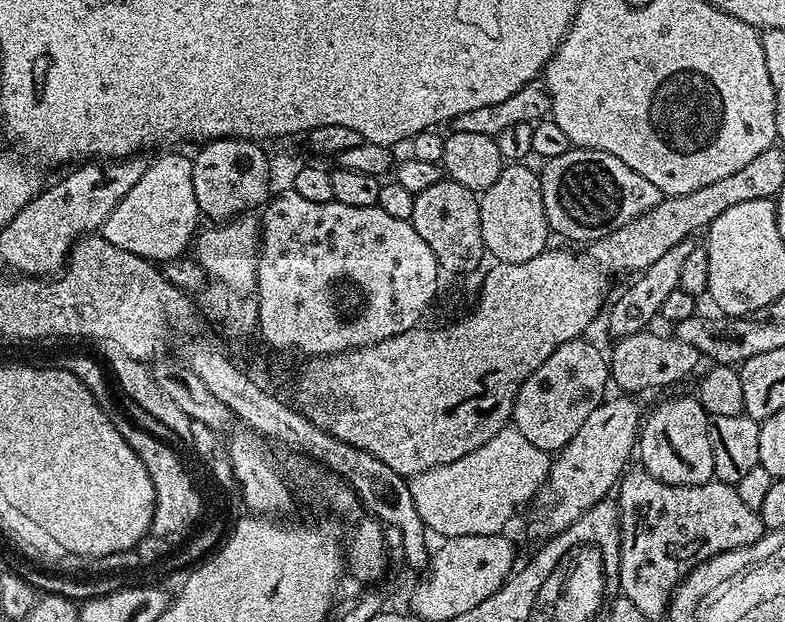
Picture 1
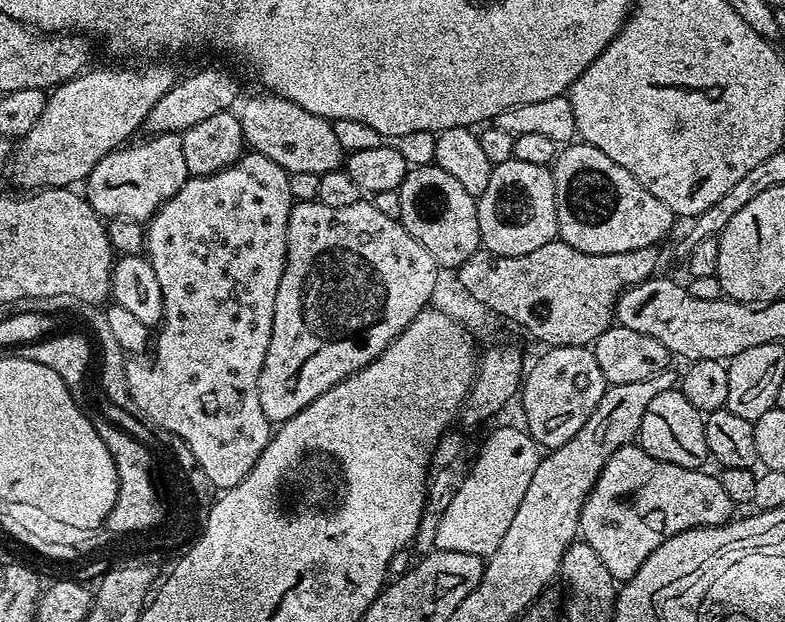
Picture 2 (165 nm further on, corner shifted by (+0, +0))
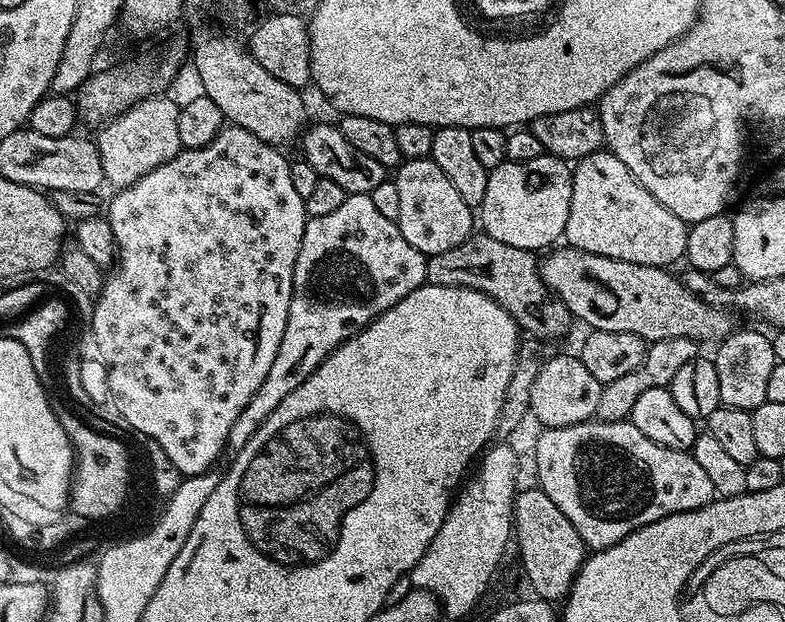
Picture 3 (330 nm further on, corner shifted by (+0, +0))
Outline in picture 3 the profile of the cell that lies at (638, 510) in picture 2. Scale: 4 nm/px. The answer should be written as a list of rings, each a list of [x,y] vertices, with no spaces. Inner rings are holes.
[[[593,418],[574,426],[544,428],[541,433],[536,440],[538,487],[548,495],[550,502],[554,502],[554,506],[558,506],[558,510],[562,510],[562,514],[566,514],[566,518],[570,518],[574,530],[578,530],[589,549],[614,546],[634,530],[658,522],[658,518],[698,510],[716,496],[710,477],[698,462],[694,462],[691,451],[679,452],[658,446],[658,442],[650,442],[650,438],[628,420]]]

